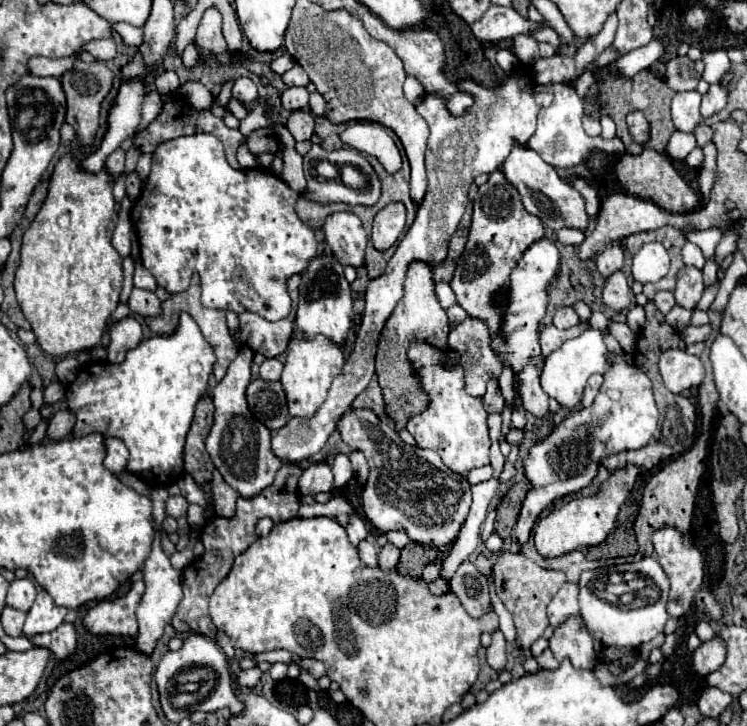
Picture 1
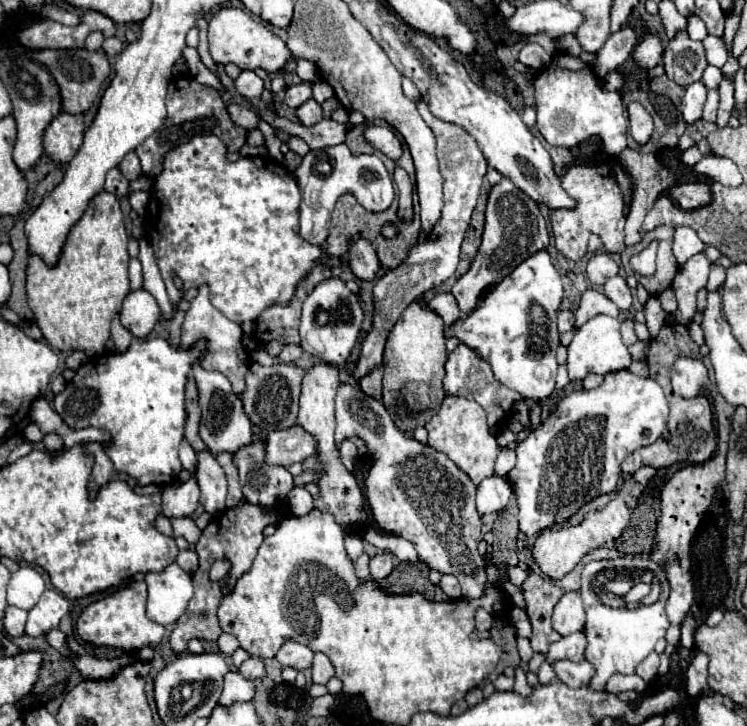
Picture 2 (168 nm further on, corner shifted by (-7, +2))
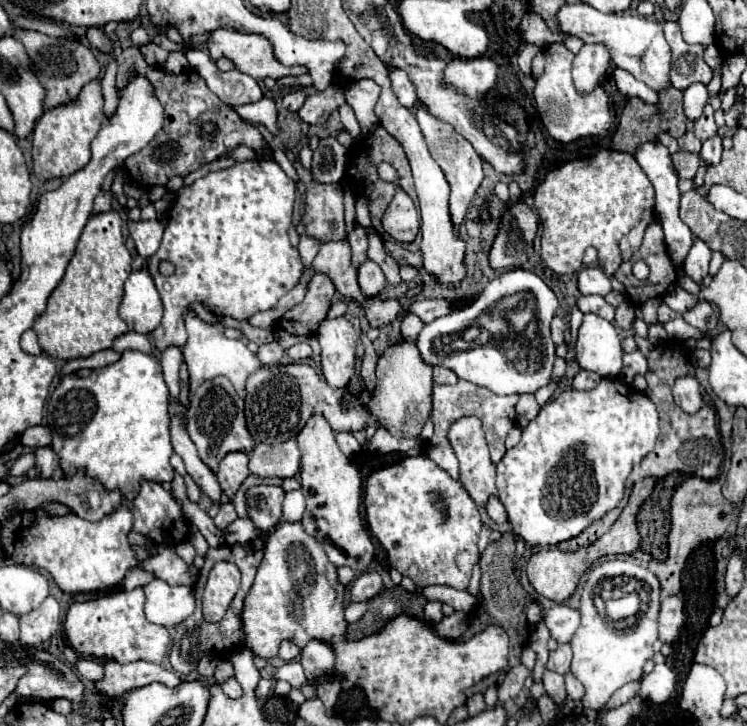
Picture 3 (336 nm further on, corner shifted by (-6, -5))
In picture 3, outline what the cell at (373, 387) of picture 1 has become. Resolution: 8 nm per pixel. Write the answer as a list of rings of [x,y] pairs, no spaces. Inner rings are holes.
[[[363,334],[363,346],[365,346],[365,356],[363,356],[363,364],[361,364],[361,378],[365,380],[365,386],[369,392],[373,392],[375,388],[375,366],[379,356],[373,350],[373,344],[369,338],[365,338]]]

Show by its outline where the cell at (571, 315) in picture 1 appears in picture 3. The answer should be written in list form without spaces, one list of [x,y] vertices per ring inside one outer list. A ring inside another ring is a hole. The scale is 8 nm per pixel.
[[[555,316],[553,322],[551,322],[551,338],[553,338],[553,342],[561,344],[563,342],[563,334],[565,334],[565,324],[563,324],[563,320],[559,316]]]

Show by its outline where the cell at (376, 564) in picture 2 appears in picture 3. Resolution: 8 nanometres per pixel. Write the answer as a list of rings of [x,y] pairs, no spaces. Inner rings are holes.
[[[377,572],[359,574],[351,586],[351,602],[367,602],[381,592],[381,576]]]

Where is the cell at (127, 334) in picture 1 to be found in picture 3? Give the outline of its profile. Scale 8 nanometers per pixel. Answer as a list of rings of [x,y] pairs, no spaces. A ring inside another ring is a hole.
[[[147,268],[133,270],[125,280],[125,296],[119,306],[119,316],[129,330],[149,334],[163,318],[163,304]]]

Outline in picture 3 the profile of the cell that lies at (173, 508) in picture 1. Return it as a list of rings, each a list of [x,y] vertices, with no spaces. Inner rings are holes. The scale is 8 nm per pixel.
[[[185,474],[185,486],[187,486],[187,498],[191,502],[199,502],[201,500],[201,490],[199,490],[197,482],[189,474]]]

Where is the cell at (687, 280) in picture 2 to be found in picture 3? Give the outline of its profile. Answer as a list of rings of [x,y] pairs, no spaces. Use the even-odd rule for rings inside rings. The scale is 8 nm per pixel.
[[[695,240],[689,254],[687,254],[687,258],[685,258],[685,262],[683,262],[685,274],[691,280],[701,282],[707,276],[709,260],[711,260],[711,248],[703,240]]]

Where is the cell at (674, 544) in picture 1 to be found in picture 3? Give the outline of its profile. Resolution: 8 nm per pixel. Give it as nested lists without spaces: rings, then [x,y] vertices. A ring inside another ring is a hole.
[[[681,594],[672,595],[661,602],[659,612],[659,640],[671,644],[685,624],[684,600]]]

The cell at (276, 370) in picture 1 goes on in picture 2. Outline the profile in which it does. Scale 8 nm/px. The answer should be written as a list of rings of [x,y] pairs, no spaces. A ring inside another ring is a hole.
[[[286,345],[276,359],[278,359],[280,363],[296,363],[302,353],[304,353],[302,347],[298,347],[298,345]]]

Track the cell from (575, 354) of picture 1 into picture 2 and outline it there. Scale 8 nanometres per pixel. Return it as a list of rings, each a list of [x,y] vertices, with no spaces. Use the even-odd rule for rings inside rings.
[[[610,315],[592,317],[576,331],[572,343],[568,345],[566,369],[568,369],[570,381],[582,381],[588,373],[610,373],[610,371],[628,369],[630,363],[632,363],[632,357],[620,339],[618,317],[610,317]]]

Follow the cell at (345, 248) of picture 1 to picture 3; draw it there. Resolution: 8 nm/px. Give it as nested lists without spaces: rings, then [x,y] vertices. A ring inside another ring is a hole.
[[[373,260],[363,262],[357,272],[359,272],[359,288],[365,296],[377,296],[387,284],[383,270]]]

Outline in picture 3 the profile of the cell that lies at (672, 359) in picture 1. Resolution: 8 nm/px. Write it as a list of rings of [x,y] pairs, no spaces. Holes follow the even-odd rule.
[[[691,376],[679,378],[673,384],[673,396],[675,396],[677,404],[683,408],[683,412],[687,412],[687,414],[695,414],[703,406],[701,388],[699,388],[697,378],[691,378]]]

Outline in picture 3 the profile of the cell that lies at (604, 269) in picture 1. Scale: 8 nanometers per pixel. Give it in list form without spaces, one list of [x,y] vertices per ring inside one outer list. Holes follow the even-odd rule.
[[[587,266],[577,276],[577,288],[581,294],[605,296],[611,292],[611,280],[603,274],[599,266]]]

